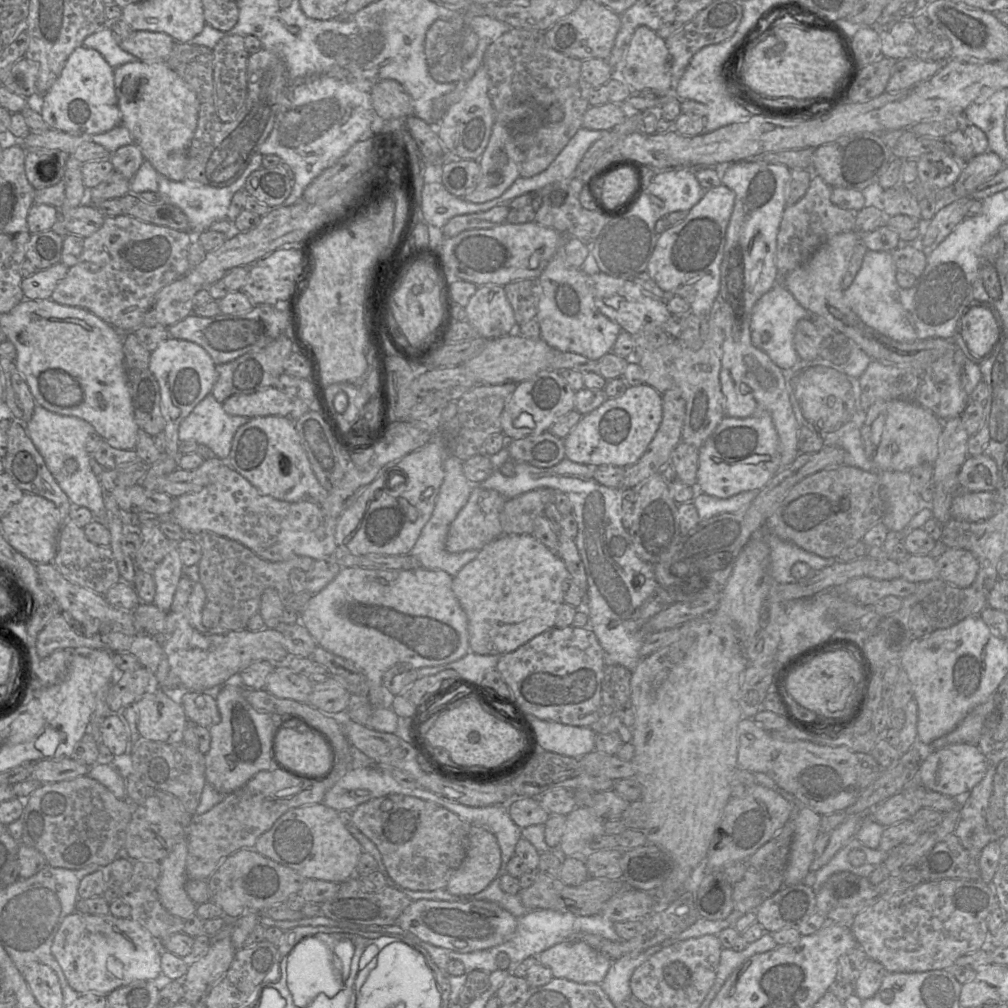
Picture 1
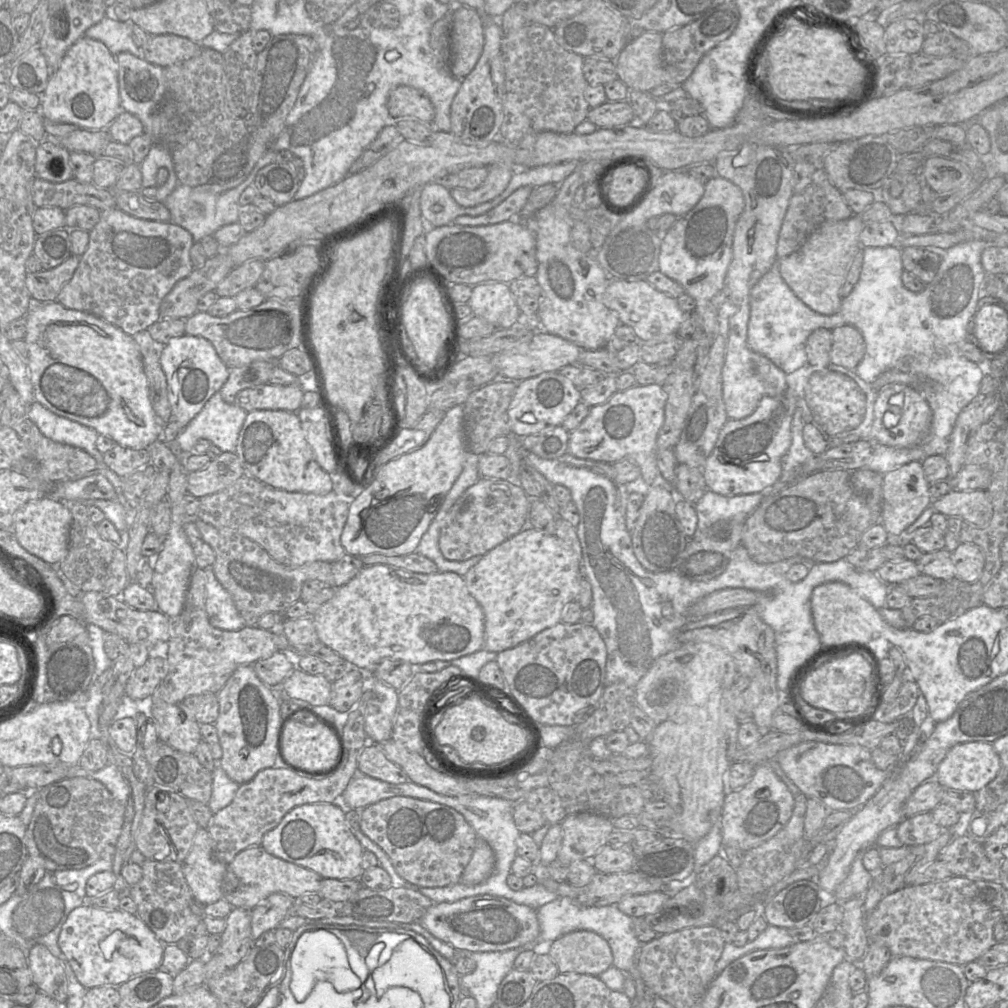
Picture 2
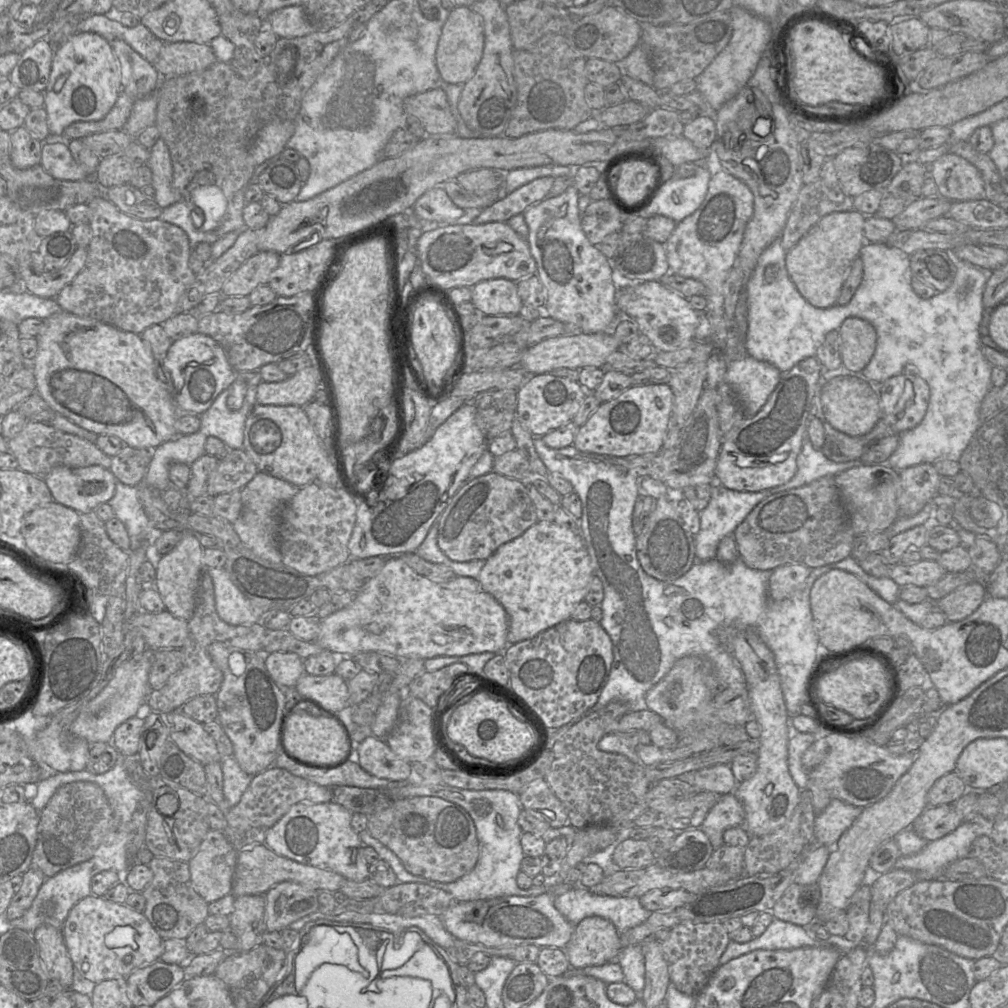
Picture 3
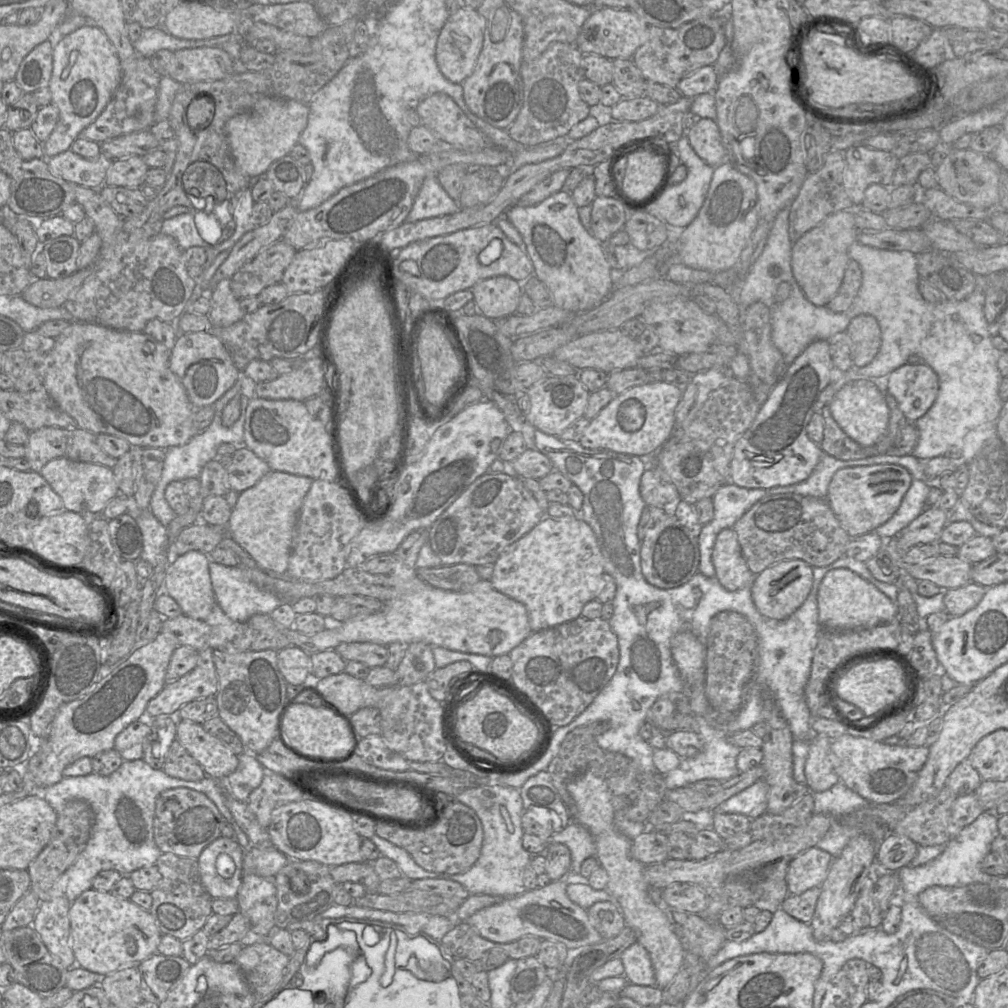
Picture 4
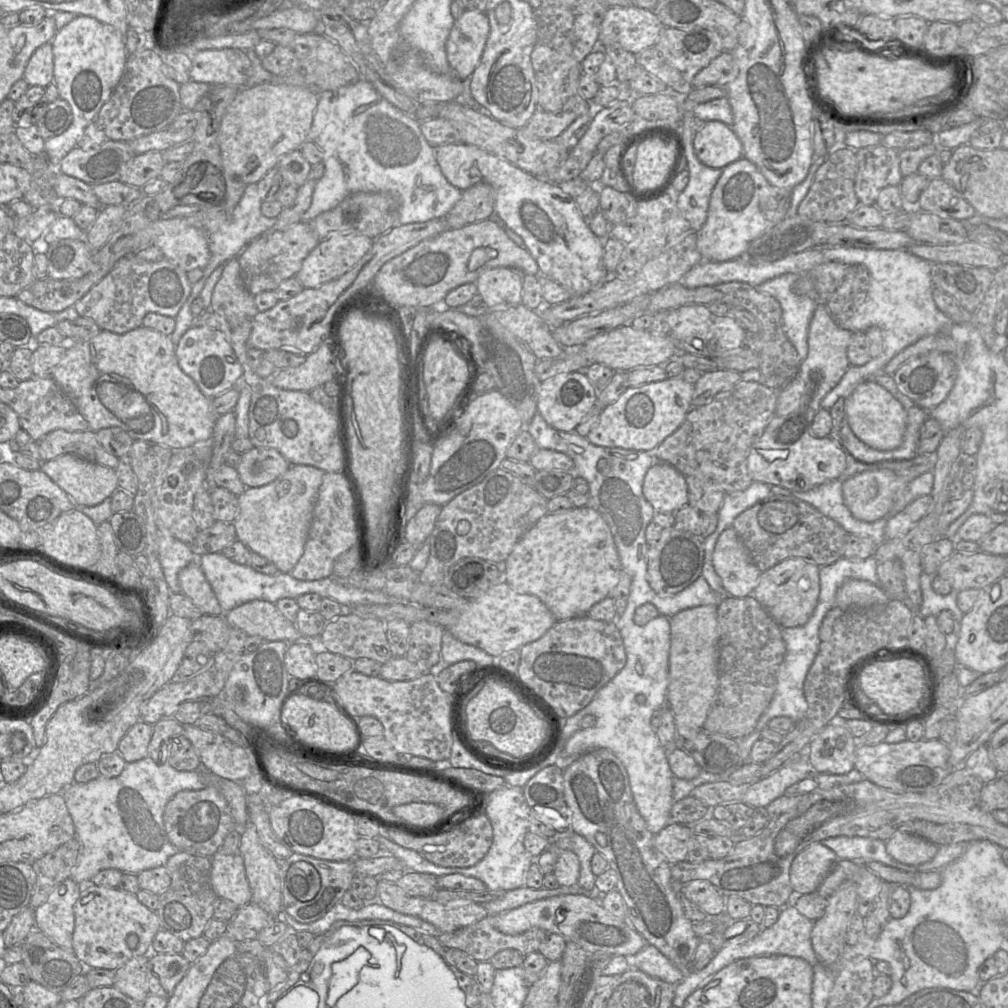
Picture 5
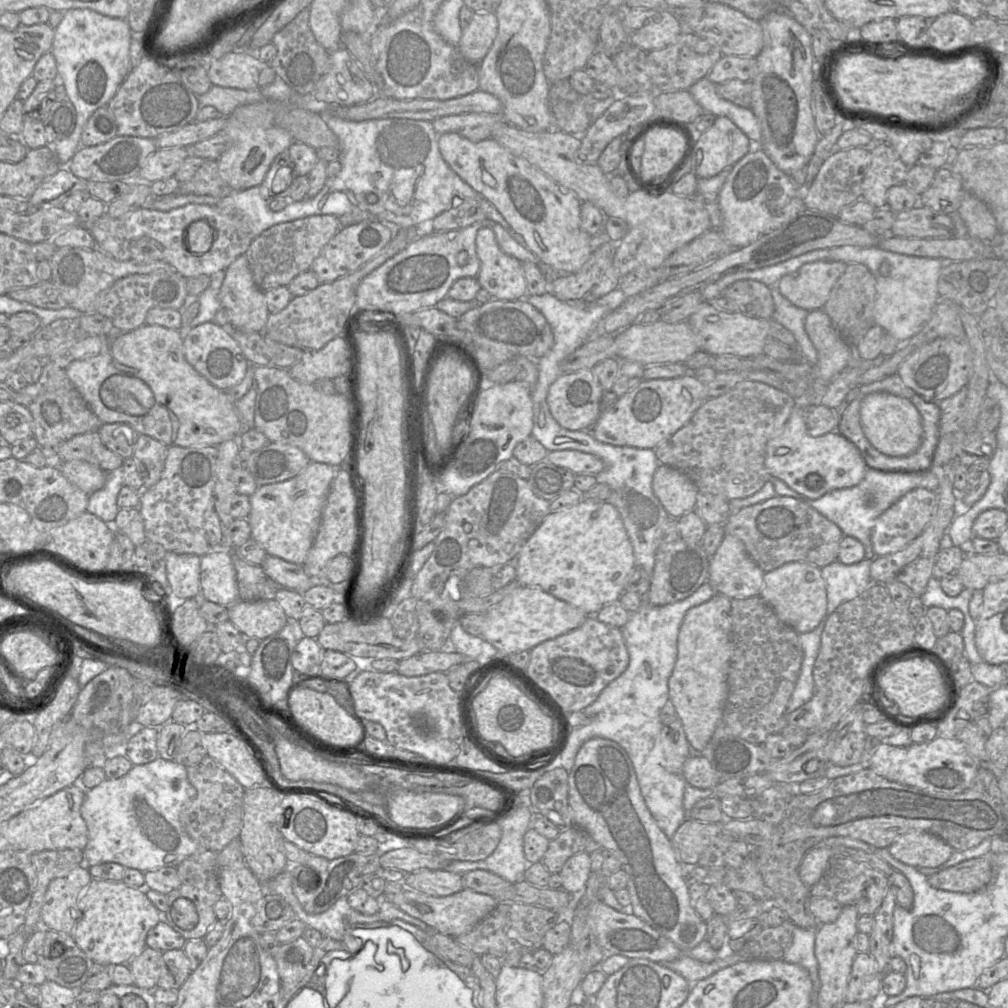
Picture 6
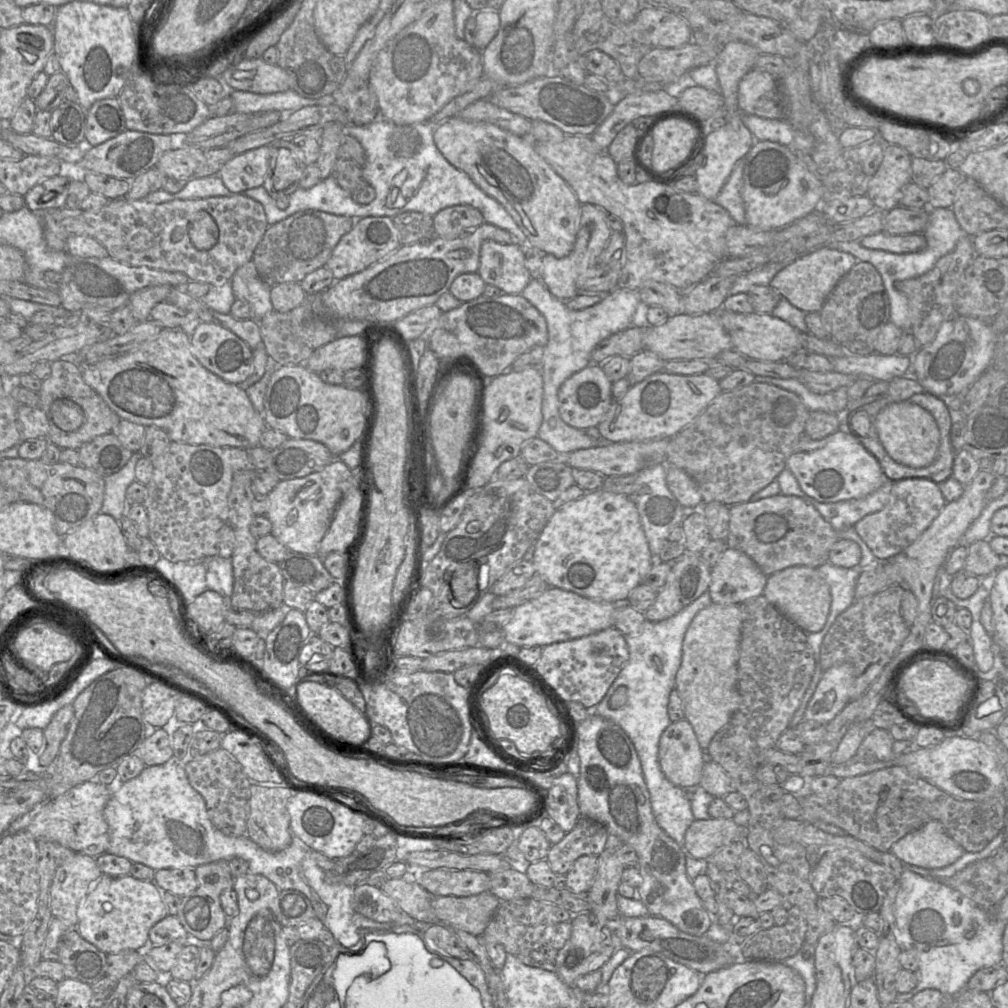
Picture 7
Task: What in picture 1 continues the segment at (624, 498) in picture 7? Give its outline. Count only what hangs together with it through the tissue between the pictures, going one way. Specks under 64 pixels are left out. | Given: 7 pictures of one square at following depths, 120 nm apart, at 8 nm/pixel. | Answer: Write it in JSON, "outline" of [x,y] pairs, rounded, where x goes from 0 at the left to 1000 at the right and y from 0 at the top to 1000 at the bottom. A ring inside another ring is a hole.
{"outline":[[[528,530],[498,531],[475,546],[474,552],[449,572],[448,584],[464,615],[466,646],[499,650],[550,623],[555,601],[560,598],[559,578],[565,572],[558,555]]]}

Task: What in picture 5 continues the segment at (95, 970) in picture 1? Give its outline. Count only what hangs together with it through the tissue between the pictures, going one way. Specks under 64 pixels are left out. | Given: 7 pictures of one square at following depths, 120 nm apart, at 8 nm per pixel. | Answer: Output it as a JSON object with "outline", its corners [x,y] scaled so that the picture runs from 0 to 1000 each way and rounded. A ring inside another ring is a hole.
{"outline":[[[87,876],[81,879],[79,888],[73,897],[72,902],[73,902],[73,910],[74,910],[74,919],[71,928],[71,942],[75,947],[75,949],[80,953],[80,955],[85,960],[100,960],[100,961],[107,961],[107,962],[114,963],[115,961],[122,958],[129,951],[137,948],[148,947],[150,945],[151,934],[155,926],[159,923],[158,911],[154,904],[149,903],[148,901],[146,901],[145,899],[143,899],[141,896],[138,895],[138,893],[135,890],[135,887],[120,884],[117,881],[113,881],[113,880],[95,879],[91,876]],[[128,927],[135,927],[138,931],[138,937],[134,941],[129,941],[125,936],[125,931]]]}

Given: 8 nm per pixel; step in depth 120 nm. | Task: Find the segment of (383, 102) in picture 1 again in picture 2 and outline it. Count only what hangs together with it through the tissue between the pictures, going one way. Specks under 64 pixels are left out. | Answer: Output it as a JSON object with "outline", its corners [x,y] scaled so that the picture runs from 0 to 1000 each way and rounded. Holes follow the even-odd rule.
{"outline":[[[404,84],[394,85],[387,91],[384,107],[391,118],[413,116],[420,122],[429,122],[432,116],[432,108],[425,94]]]}

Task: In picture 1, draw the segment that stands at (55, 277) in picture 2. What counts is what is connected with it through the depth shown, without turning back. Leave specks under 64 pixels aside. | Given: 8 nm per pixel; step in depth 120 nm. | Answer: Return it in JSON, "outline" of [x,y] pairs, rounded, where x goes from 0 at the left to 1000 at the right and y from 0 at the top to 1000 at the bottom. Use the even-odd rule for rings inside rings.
{"outline":[[[59,260],[48,267],[37,269],[34,273],[22,278],[21,285],[25,297],[49,297],[58,283],[63,278],[68,266]]]}

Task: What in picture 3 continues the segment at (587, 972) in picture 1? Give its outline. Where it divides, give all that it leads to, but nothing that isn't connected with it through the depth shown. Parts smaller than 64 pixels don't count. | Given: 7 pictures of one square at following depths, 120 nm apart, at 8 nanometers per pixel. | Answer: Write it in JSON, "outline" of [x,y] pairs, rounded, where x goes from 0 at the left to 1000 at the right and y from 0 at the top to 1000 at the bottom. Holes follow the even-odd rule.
{"outline":[[[594,909],[576,913],[560,939],[565,959],[571,961],[610,953],[617,941],[609,917]]]}

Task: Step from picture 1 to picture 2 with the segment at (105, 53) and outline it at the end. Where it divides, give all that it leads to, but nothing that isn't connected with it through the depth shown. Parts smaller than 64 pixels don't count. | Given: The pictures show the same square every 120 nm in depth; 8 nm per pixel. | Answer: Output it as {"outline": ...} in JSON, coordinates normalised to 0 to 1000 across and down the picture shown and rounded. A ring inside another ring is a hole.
{"outline":[[[103,17],[87,28],[83,36],[100,41],[112,55],[128,52],[143,60],[142,49],[136,47],[131,39],[132,22],[119,22]]]}

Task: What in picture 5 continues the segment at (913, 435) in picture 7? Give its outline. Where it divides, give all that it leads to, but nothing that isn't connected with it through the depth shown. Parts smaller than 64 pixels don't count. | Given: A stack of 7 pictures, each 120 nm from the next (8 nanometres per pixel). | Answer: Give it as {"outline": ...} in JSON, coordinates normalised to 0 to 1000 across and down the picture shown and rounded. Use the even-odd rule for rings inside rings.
{"outline":[[[865,378],[852,380],[837,398],[838,412],[846,430],[859,441],[869,446],[890,444],[897,433],[900,408],[883,389]]]}

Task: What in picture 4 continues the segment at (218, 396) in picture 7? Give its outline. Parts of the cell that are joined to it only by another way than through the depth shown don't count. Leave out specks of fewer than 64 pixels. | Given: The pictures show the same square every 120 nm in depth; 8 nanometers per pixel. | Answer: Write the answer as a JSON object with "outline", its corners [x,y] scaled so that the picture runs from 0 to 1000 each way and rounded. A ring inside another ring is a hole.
{"outline":[[[70,318],[68,323],[55,335],[54,344],[46,350],[47,369],[43,383],[59,404],[69,412],[76,420],[76,424],[86,427],[94,432],[107,431],[124,436],[130,442],[152,443],[167,445],[186,439],[195,431],[191,422],[191,410],[194,405],[190,402],[180,377],[169,365],[168,347],[149,332],[141,329],[114,327],[98,321]]]}

